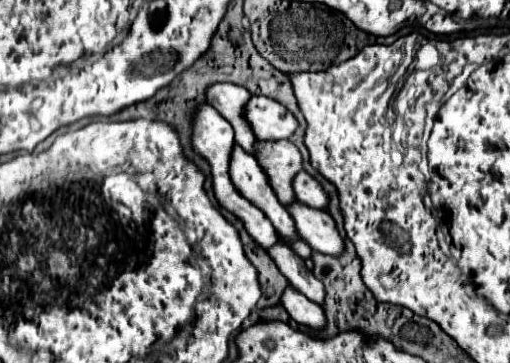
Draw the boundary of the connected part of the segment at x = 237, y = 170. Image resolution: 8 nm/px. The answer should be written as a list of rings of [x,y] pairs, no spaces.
[[[233,144],[231,150],[229,176],[235,190],[251,204],[255,204],[259,210],[263,210],[263,214],[271,220],[271,224],[283,236],[285,242],[299,240],[299,236],[295,234],[295,222],[267,184],[267,176],[259,168],[257,160],[239,144]]]

